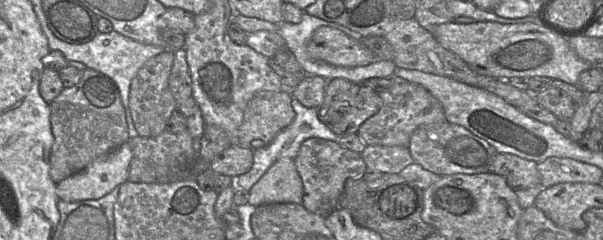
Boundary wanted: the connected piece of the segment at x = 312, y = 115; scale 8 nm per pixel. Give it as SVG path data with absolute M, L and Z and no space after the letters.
M292 98L291 104L295 112L294 120L290 125L279 132L270 144L263 148L255 149L253 151L254 157L252 168L248 172L238 176L238 178L236 179L236 184L238 188L247 190L249 192L253 185L278 159L283 157L295 159L299 152L301 144L309 138L318 137L339 143L339 138L341 136L331 131L319 119L316 108L305 107L295 98Z

